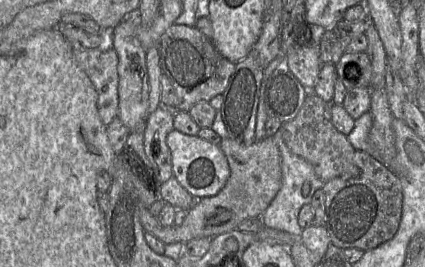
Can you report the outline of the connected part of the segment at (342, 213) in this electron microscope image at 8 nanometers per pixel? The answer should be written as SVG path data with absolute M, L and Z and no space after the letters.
M355 151L353 163L360 169L357 177L338 176L325 182L326 230L331 243L341 249L374 249L389 241L398 231L402 217L402 186L399 177L364 151Z

